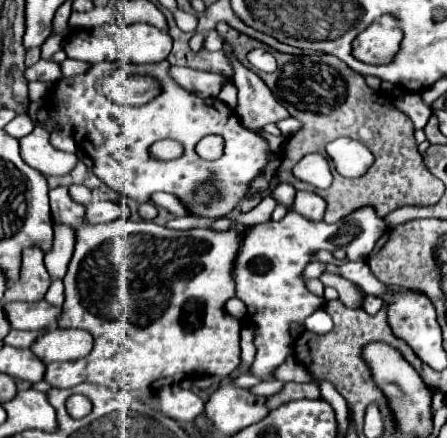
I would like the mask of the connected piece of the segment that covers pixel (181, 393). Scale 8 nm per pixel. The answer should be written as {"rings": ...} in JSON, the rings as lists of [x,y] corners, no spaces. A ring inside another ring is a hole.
{"rings":[[[169,386],[159,390],[157,410],[179,422],[193,422],[205,410],[205,402],[193,392],[181,386]]]}

